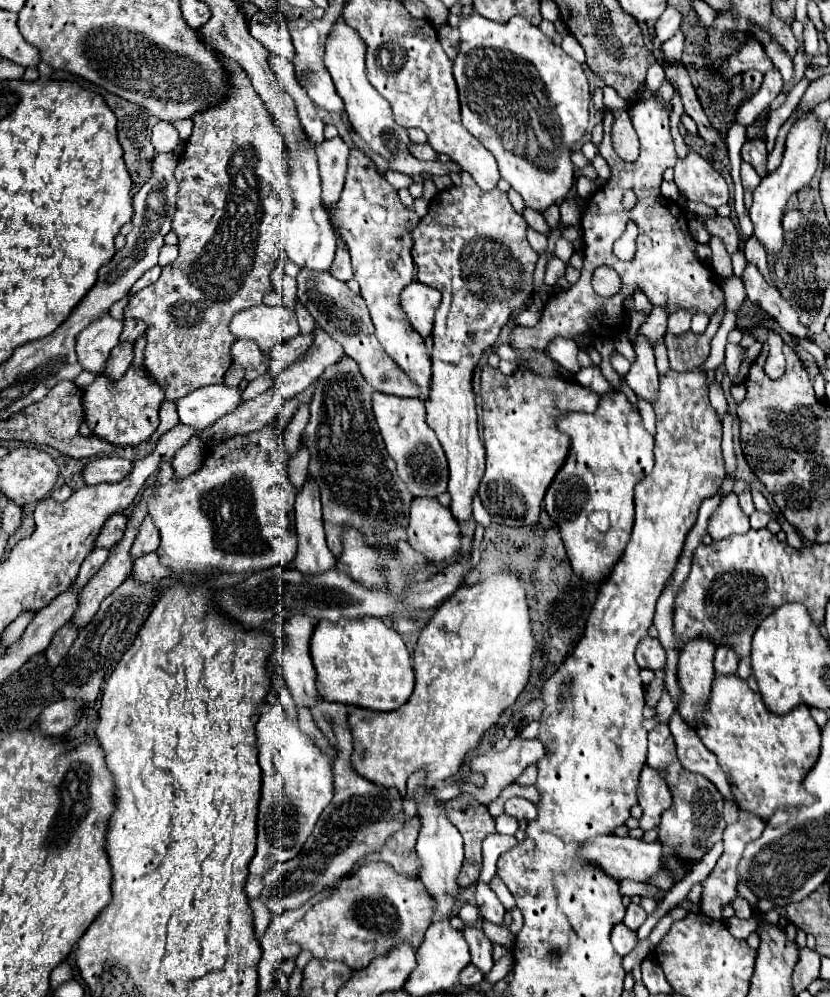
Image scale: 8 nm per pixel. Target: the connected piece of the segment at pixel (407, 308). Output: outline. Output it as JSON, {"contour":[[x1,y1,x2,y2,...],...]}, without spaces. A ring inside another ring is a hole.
{"contour":[[419,281,409,283,401,295,401,309,411,321,411,327,425,339,433,329,433,315,441,303,441,295,437,289,431,289]]}

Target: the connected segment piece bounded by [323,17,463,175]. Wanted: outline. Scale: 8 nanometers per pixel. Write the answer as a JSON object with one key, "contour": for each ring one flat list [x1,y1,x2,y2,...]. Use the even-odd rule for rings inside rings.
{"contour":[[339,17,327,37,325,43,325,55,323,55,323,63,327,67,327,71,331,73,331,79,335,83,335,89,339,93,339,97,345,103,345,111,349,115,349,123,353,125,353,129,367,141,367,145,391,159,391,167,393,171,401,171,405,175,415,175,415,173,425,173,425,171,435,171,435,175,447,175,451,173,463,173,463,167,457,165,455,161,449,163,439,163,439,161,419,161,409,153,409,145,411,139,407,135,407,129,399,127,393,121,393,113,391,113,391,105,373,89,373,85,369,83,367,75,365,75,365,43,359,37,359,33,355,29,351,29,343,17]]}

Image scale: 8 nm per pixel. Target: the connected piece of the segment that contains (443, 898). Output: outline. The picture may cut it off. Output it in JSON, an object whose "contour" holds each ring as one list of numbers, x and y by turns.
{"contour":[[417,771,415,775,409,777,409,797,415,797,419,801,419,817,421,817,421,829,419,829,419,839,417,839,417,853,421,857,421,873,419,879,423,881,425,889,437,899,437,911,433,921,439,921,443,917,449,917,451,911,455,909,455,901,453,897,449,897,447,893,451,891,459,891,459,885,455,883,457,873,461,869,463,863,463,839,461,833,457,831,457,827,447,819,447,813,443,807,437,807,439,801,435,797,429,797,427,793,431,789,419,787,419,783,425,781,425,773]]}

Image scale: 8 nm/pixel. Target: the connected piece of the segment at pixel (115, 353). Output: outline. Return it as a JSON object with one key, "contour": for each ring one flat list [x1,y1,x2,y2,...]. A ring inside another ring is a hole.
{"contour":[[119,343,117,347,113,347,113,351,109,355,103,375,109,377,111,381,121,379,125,375,125,371,129,369,131,359,133,359,133,345,131,343]]}

